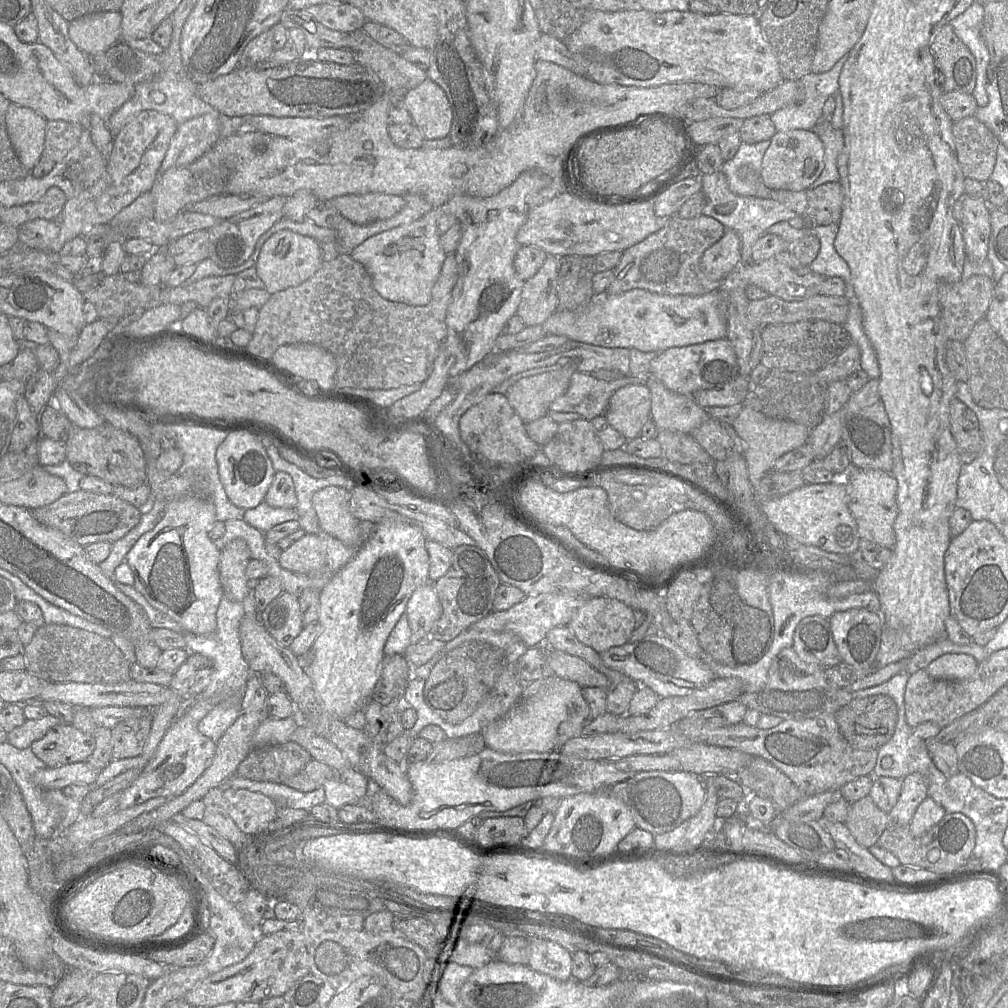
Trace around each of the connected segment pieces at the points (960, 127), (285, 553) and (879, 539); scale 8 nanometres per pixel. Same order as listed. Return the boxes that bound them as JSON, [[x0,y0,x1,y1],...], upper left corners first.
[[952,116,999,182],[277,533,326,574],[841,469,898,549]]

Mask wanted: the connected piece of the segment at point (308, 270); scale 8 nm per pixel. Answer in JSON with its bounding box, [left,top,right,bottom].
[255,230,323,294]

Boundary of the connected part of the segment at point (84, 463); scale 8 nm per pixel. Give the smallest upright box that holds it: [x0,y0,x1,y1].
[66,423,147,488]

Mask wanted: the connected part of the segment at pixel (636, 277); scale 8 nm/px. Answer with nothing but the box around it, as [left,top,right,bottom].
[605,215,725,296]

